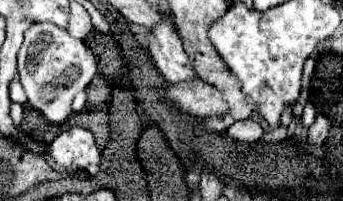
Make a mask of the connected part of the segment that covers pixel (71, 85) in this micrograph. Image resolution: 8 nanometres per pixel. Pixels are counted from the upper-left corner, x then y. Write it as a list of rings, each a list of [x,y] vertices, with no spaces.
[[[39,23],[25,33],[19,57],[19,77],[29,103],[41,111],[47,121],[63,123],[71,113],[71,101],[75,93],[83,91],[95,73],[97,61],[89,47],[81,39],[71,37],[65,29],[51,23]]]

